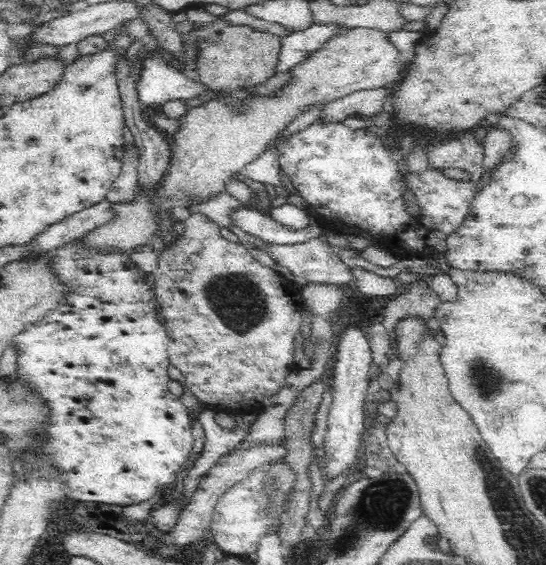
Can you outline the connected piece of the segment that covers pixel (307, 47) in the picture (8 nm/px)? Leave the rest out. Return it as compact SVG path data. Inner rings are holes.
M314 22L308 28L288 29L281 36L278 72L289 72L308 62L316 52L324 48L333 36L346 27L340 22Z

